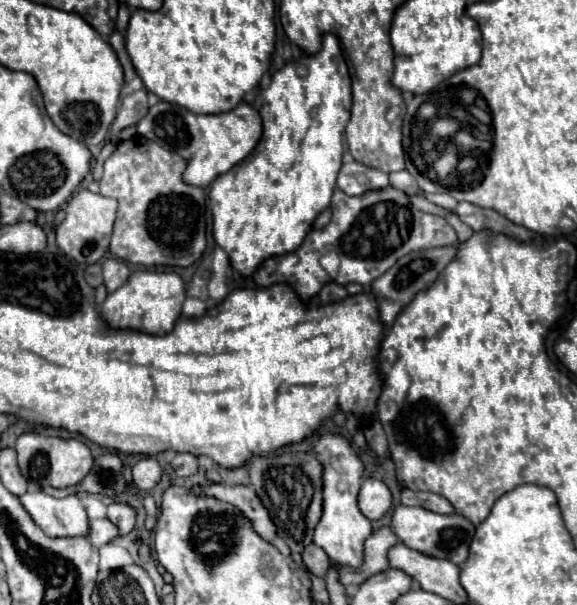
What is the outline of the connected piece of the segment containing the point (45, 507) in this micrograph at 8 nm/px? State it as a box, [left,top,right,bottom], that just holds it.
[20,490,90,536]

